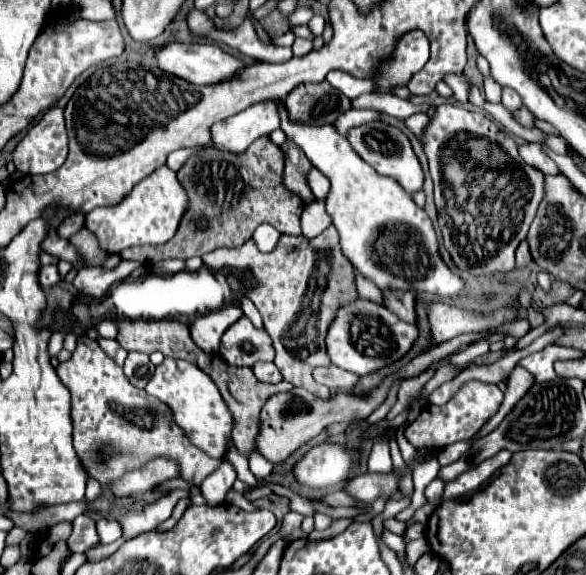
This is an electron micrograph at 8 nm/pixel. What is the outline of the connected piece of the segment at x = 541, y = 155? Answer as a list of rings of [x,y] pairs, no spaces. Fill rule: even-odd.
[[[524,143],[524,145],[518,145],[518,153],[522,155],[522,159],[528,165],[534,165],[536,169],[540,169],[546,175],[556,175],[560,171],[558,165],[546,155],[546,151],[542,149],[540,143]]]

